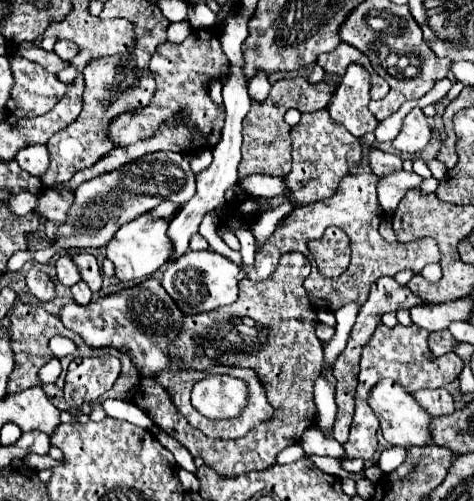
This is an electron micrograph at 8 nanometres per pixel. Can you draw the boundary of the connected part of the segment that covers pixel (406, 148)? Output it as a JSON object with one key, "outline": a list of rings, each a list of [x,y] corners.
{"outline":[[[413,109],[403,119],[401,131],[395,137],[393,145],[403,153],[417,153],[429,143],[429,139],[431,139],[431,129],[427,117],[423,115],[421,109]]]}

